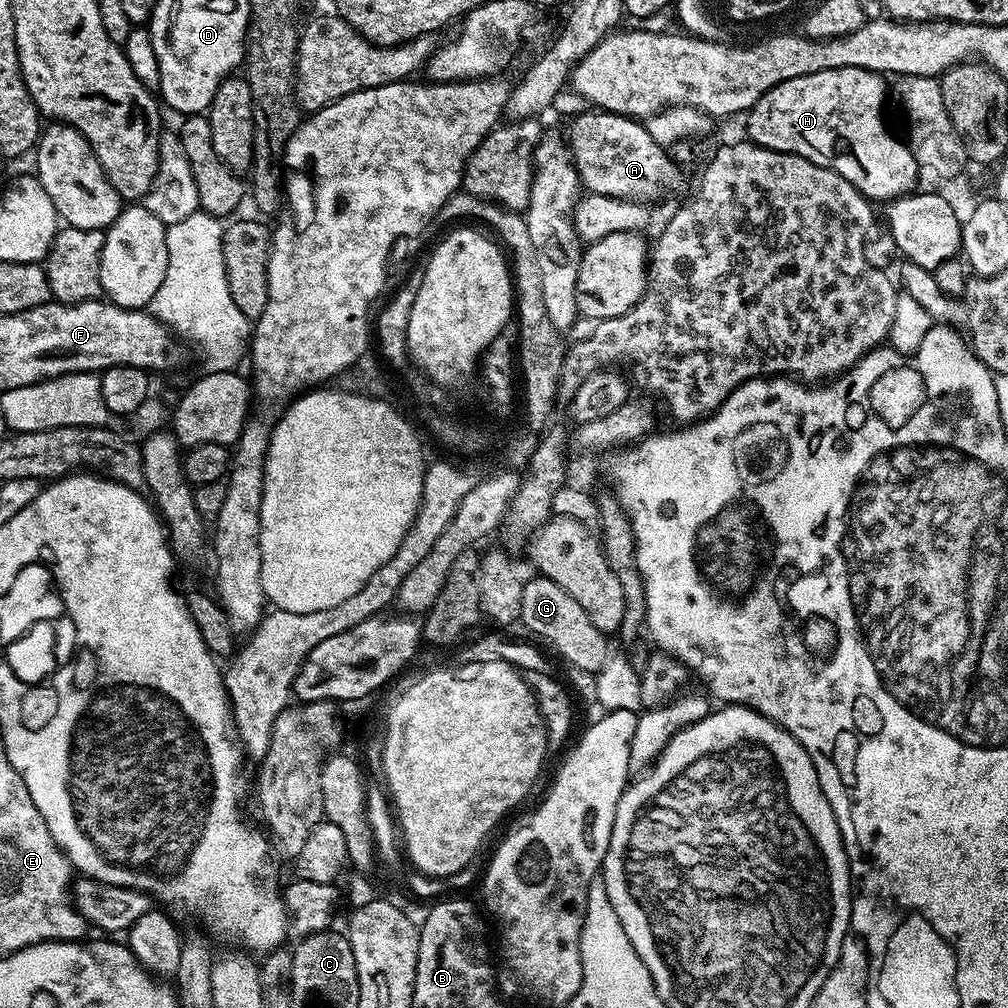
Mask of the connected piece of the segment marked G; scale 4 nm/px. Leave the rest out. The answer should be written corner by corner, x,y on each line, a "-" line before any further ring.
539,574
533,575
533,577
533,580
530,580
530,578
524,580
524,589
522,590
522,614
520,615
519,623
521,625
525,624
525,626
528,627
534,635
541,636
546,643
552,644
553,650
556,651
562,659
569,660
574,667
581,668
582,671
589,672
589,674
599,672
600,667
608,661
608,657
610,655
610,649
608,649
609,637
605,635
605,633
600,632
598,630
598,626
594,626
594,622
590,622
590,618
586,614
586,610
582,610
582,606
578,606
578,602
574,602
574,598
570,598
570,594
566,594
566,590
562,590
562,586
558,586
554,582
550,582
550,578
546,578
545,576
541,576

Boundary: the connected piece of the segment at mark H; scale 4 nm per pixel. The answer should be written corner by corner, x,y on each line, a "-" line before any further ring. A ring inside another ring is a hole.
835,68
782,81
769,92
762,94
747,113
747,139
753,144
761,144
764,148
789,152
818,166
834,170
839,176
846,178
850,186
868,197
869,201
891,202
897,196
907,196
917,187
918,165
907,143
903,139
895,140
884,121
884,99
888,96
884,80
881,73
865,68

